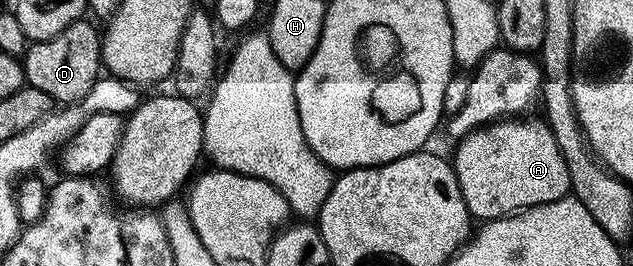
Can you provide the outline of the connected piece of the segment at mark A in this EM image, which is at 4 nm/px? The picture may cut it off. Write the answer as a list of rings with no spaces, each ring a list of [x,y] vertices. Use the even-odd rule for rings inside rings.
[[[530,119],[495,120],[493,124],[485,124],[483,128],[477,128],[475,132],[469,132],[457,141],[455,148],[458,149],[452,155],[454,173],[460,182],[464,202],[475,221],[501,220],[504,216],[513,216],[532,206],[556,202],[571,195],[568,166],[564,162],[560,146],[556,146],[553,130],[546,125],[545,119]]]

